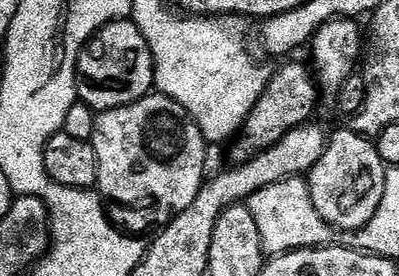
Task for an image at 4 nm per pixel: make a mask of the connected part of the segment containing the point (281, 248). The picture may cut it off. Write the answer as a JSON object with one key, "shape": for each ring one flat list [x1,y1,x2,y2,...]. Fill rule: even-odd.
{"shape":[[305,178,285,179,282,183,268,185,264,190,257,191,255,195,250,196,248,206,256,221,256,229,260,229,262,250,267,256,282,255,285,251,295,251,305,247,324,247,331,242,332,228,324,221,324,217,320,217,310,196,310,184]]}

